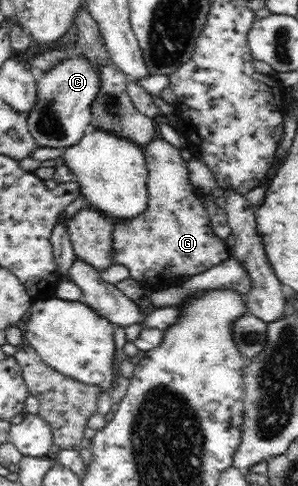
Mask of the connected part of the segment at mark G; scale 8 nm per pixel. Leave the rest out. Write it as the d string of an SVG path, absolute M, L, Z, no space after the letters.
M156 137L146 145L144 148L146 155L146 164L147 170L149 173L147 179L147 188L148 188L148 199L146 203L146 211L142 211L140 215L134 215L132 219L129 220L117 220L114 221L113 227L113 253L112 253L112 263L118 263L120 265L124 265L129 269L129 274L132 278L140 281L156 281L159 279L170 279L173 278L176 281L179 278L182 278L186 275L193 276L196 274L204 273L204 271L208 271L211 267L222 263L222 261L226 261L228 259L231 250L228 248L224 239L220 239L218 235L214 233L214 230L211 228L211 221L209 220L209 212L208 209L211 206L209 203L209 199L207 196L201 195L195 187L190 182L187 161L182 158L182 153L176 147L172 146L168 141L164 140L162 137Z

